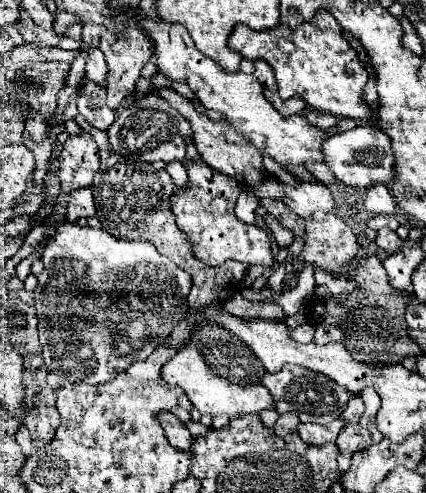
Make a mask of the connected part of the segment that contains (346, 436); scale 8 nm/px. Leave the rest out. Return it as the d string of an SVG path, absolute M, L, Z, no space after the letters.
M346 423L346 425L344 425L344 429L340 431L338 441L336 441L338 451L340 451L340 453L338 453L340 477L342 477L342 473L348 471L352 455L354 455L356 451L360 451L360 449L366 449L370 443L372 443L372 435L370 435L368 429L364 429L364 427L358 425L358 423L356 423L356 425L354 425L354 423Z

